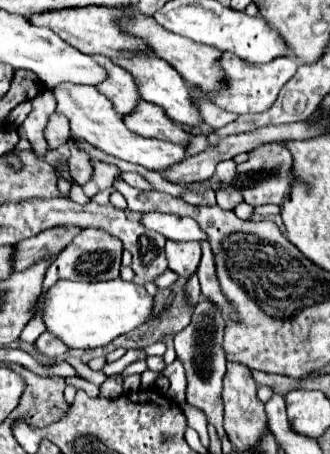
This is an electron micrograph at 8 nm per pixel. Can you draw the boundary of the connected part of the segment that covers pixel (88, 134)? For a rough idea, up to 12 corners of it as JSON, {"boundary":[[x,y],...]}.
{"boundary":[[94,86],[52,88],[76,138],[150,170],[182,160],[182,144],[124,126]]}

